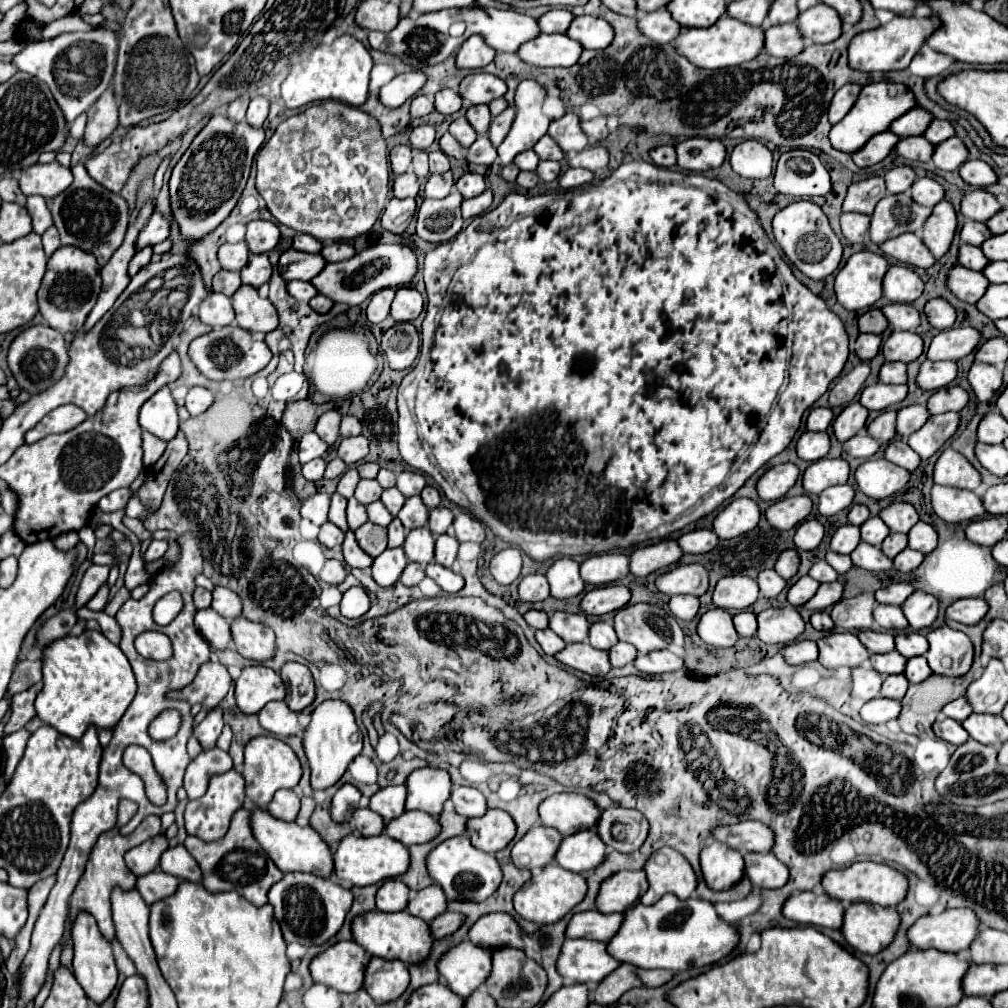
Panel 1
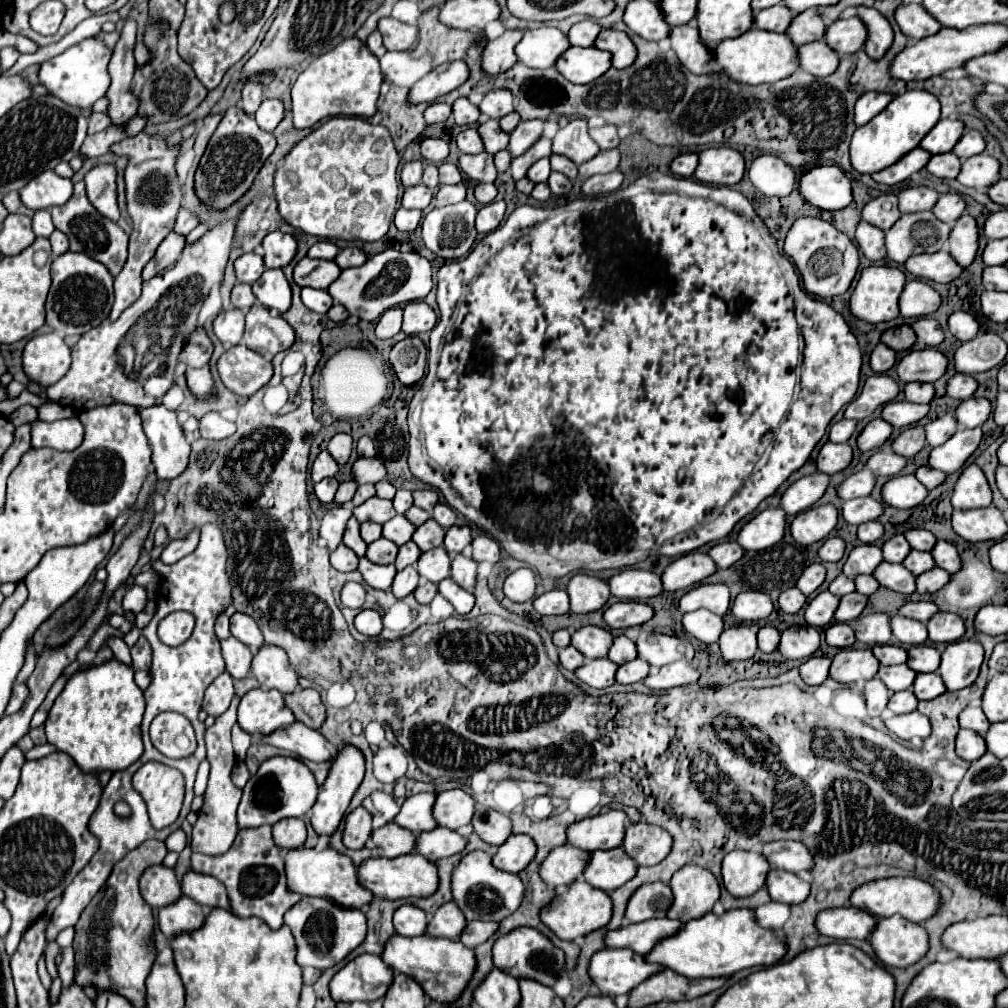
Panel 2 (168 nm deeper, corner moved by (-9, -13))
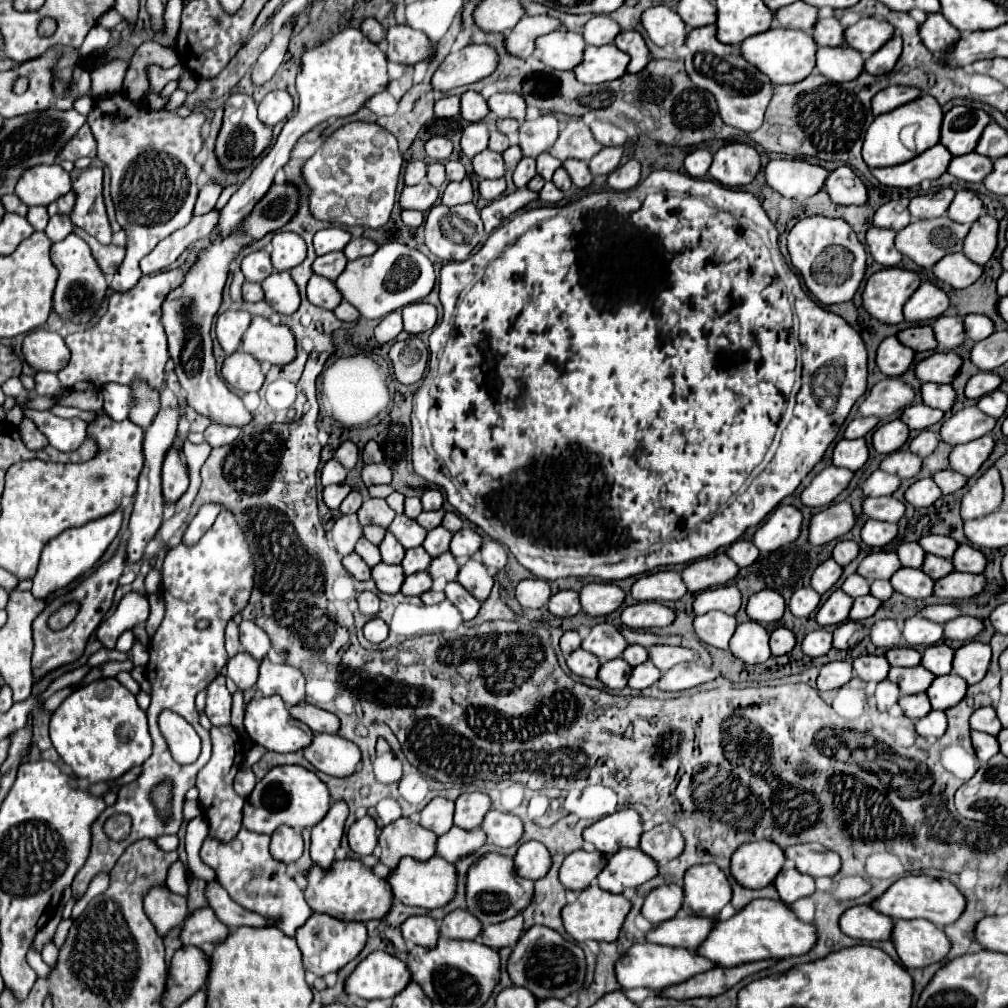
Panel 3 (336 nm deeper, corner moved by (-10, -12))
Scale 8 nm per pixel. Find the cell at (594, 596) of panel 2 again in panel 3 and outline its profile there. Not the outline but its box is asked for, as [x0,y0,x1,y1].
[580,583,626,617]

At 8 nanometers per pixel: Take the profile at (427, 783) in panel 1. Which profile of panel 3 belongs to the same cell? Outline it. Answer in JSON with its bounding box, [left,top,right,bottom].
[454,791,492,829]

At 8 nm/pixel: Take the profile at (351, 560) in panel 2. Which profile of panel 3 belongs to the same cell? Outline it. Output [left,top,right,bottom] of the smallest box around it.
[342,553,370,581]

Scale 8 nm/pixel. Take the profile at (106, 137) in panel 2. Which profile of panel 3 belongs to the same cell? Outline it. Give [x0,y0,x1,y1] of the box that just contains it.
[58,125,96,161]

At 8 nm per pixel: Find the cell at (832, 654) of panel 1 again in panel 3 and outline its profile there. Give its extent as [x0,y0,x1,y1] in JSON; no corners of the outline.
[852,655,890,683]

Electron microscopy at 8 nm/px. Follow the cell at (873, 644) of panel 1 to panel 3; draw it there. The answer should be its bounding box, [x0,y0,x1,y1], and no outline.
[886,647,922,667]

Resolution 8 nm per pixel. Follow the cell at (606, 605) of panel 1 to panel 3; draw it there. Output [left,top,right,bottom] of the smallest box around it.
[622,601,676,629]

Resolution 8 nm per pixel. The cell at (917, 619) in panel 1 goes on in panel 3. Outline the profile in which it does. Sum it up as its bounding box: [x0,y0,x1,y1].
[944,615,984,641]

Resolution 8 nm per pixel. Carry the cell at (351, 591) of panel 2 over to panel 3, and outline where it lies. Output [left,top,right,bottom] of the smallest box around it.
[358,591,380,617]

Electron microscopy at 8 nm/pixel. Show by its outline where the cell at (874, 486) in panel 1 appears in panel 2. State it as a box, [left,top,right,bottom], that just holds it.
[881,476,927,508]

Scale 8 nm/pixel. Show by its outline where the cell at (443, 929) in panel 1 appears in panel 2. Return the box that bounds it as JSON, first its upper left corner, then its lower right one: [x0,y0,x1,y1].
[457,922,497,948]

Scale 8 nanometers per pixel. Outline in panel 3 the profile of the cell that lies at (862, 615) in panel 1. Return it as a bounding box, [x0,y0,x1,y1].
[870,619,902,649]

